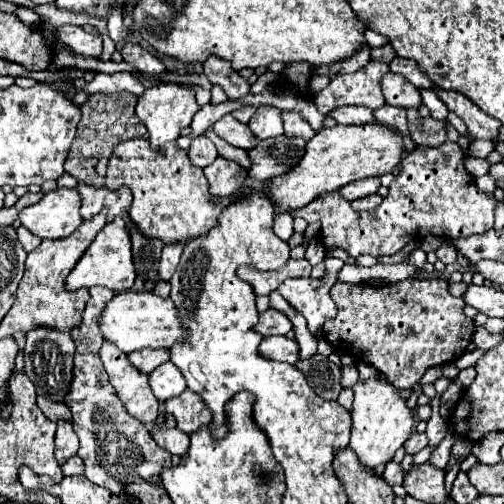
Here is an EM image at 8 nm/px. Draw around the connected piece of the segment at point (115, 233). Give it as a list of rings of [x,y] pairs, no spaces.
[[[115,217],[95,237],[95,241],[83,253],[81,261],[77,261],[77,265],[73,267],[73,271],[65,279],[65,289],[75,291],[81,287],[101,285],[101,287],[107,287],[115,293],[121,293],[121,291],[129,291],[133,287],[133,281],[135,281],[135,267],[133,267],[133,257],[131,257],[131,239],[125,231],[123,219]]]

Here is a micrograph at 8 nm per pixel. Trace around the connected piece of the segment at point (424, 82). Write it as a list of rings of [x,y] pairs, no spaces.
[[[395,57],[395,59],[389,63],[389,69],[391,69],[391,73],[403,75],[403,77],[405,77],[407,81],[411,81],[417,89],[429,89],[429,87],[433,87],[433,83],[417,69],[417,63],[411,61],[411,59]]]

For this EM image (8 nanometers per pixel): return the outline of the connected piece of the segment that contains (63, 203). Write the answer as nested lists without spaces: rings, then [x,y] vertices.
[[[55,189],[19,213],[19,221],[39,239],[69,237],[81,223],[81,199],[77,189]]]

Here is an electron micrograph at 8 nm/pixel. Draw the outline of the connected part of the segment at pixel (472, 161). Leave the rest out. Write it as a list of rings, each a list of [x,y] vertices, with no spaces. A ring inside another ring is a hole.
[[[472,156],[466,157],[464,162],[465,169],[475,179],[487,174],[490,166],[491,164],[487,159]]]

